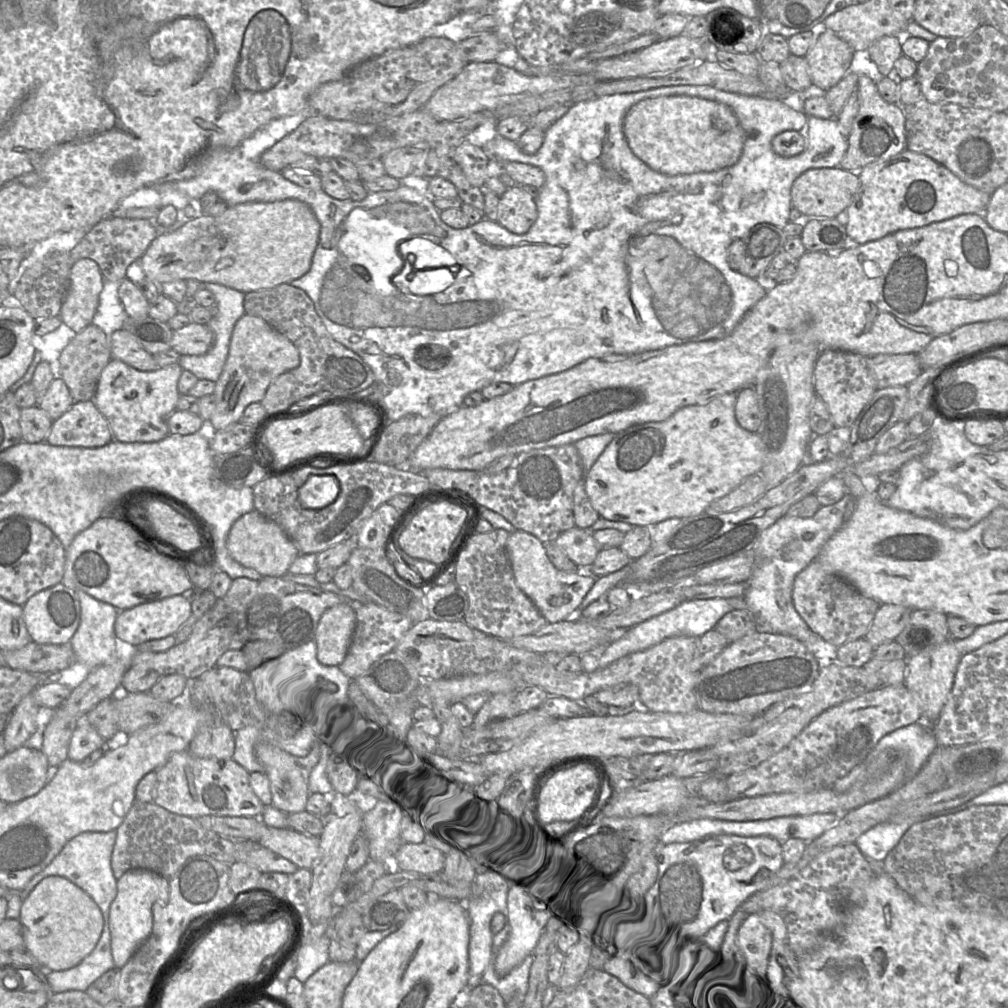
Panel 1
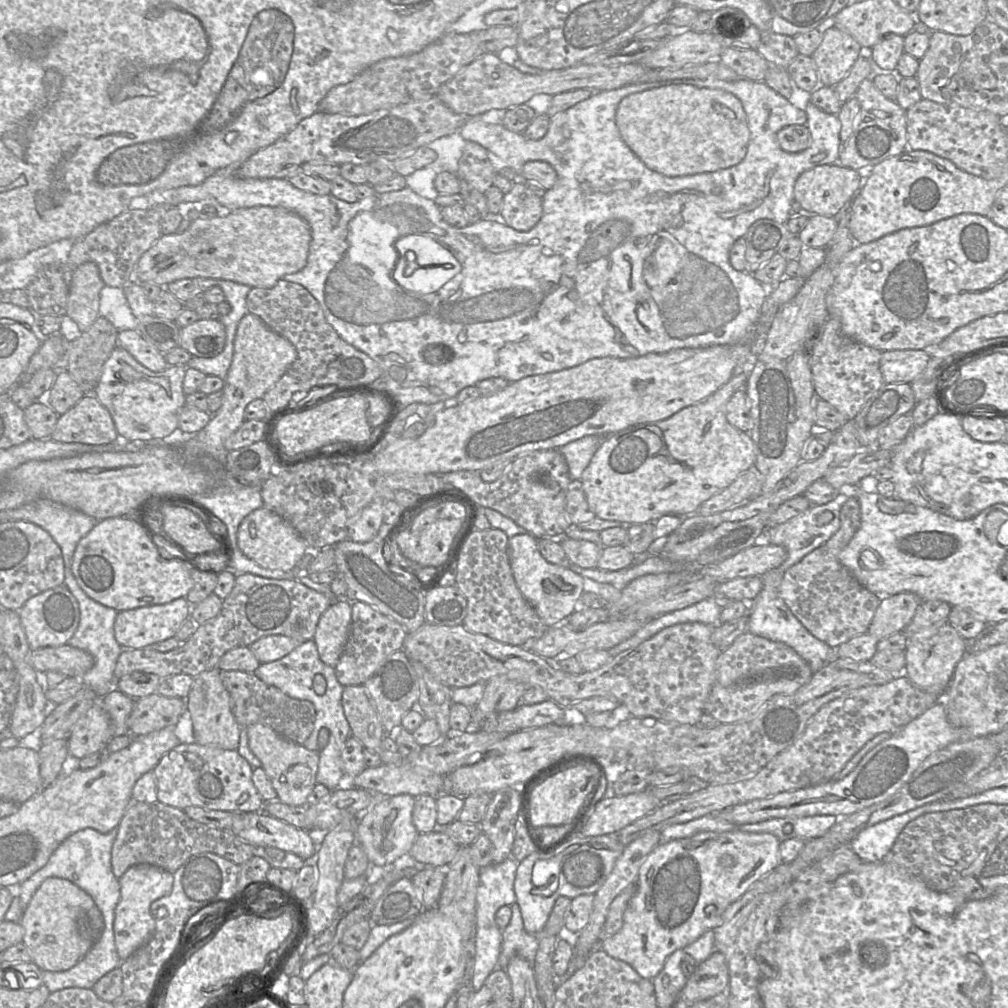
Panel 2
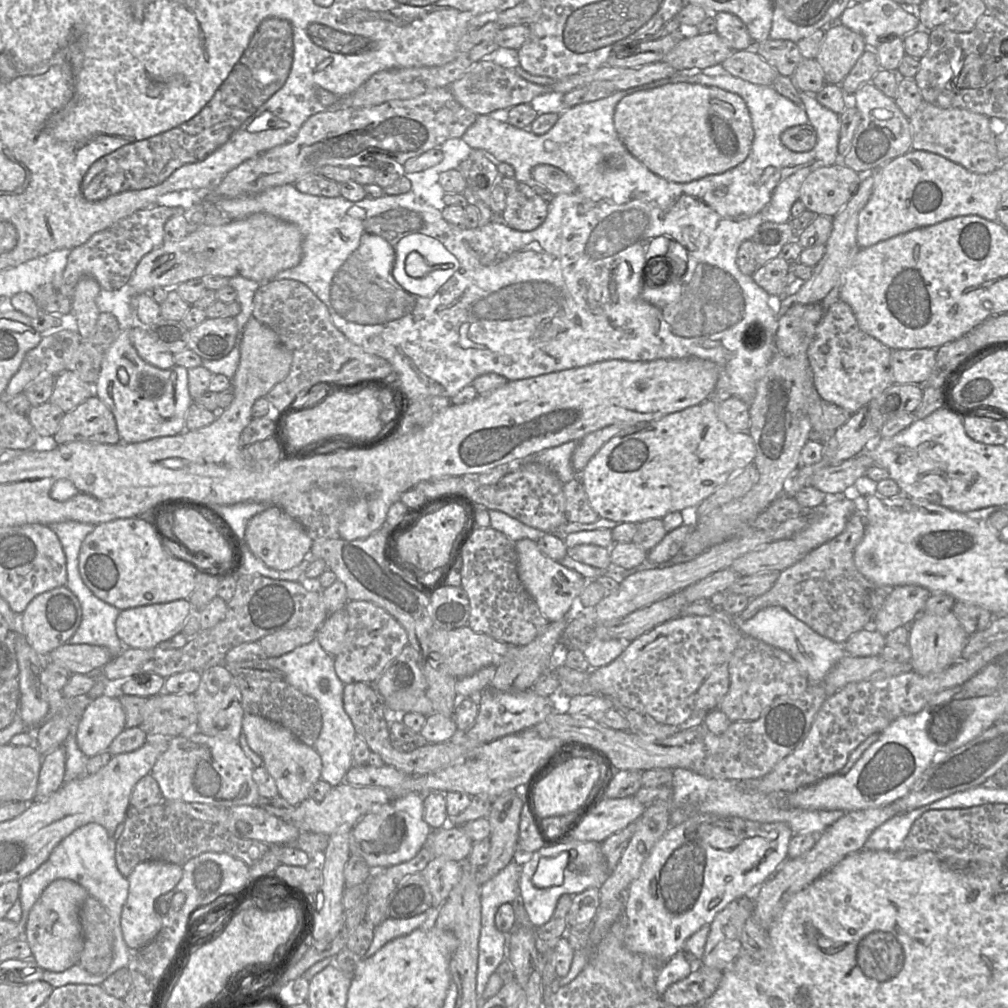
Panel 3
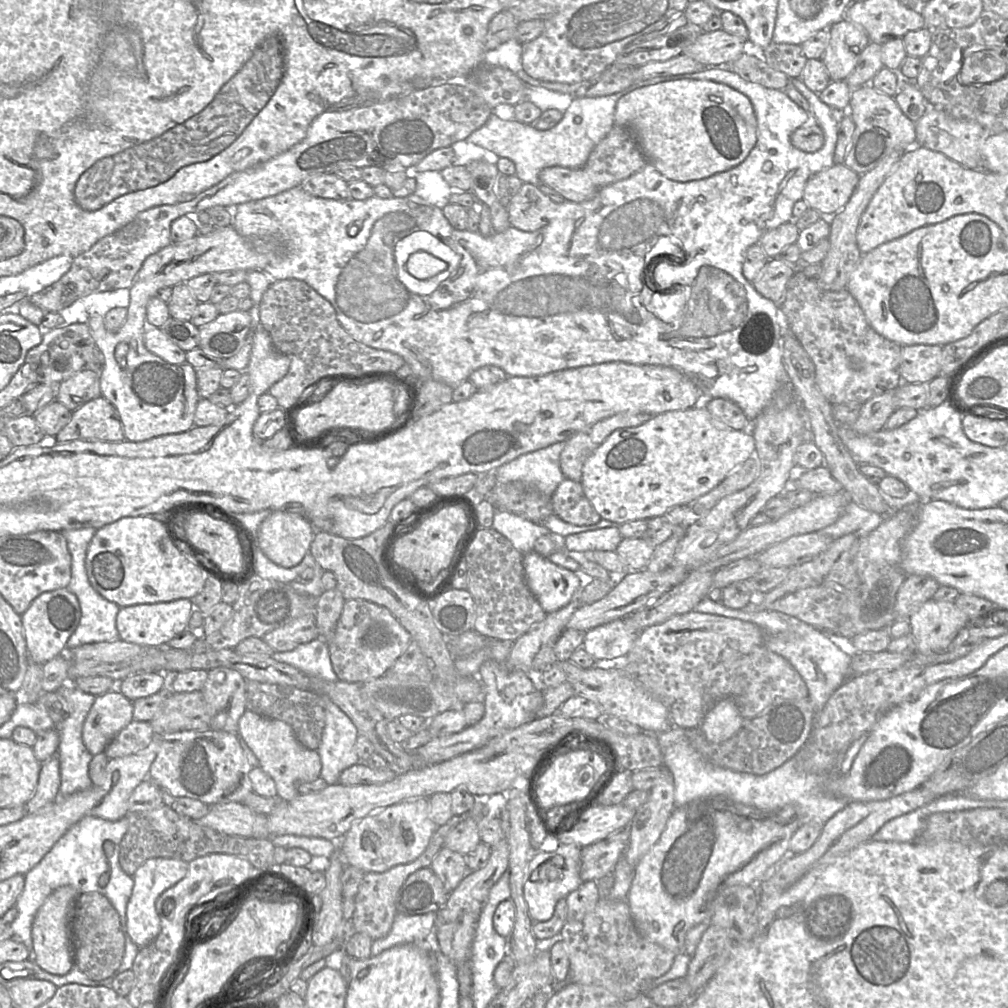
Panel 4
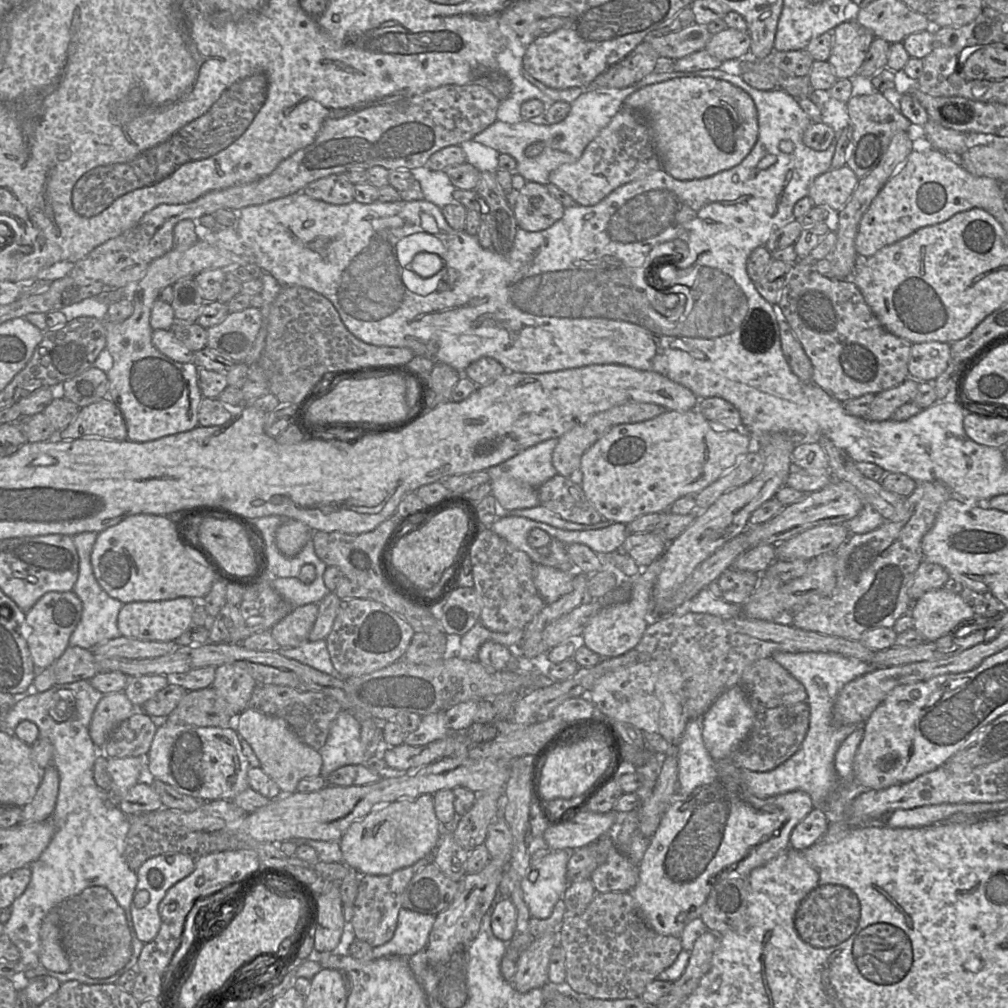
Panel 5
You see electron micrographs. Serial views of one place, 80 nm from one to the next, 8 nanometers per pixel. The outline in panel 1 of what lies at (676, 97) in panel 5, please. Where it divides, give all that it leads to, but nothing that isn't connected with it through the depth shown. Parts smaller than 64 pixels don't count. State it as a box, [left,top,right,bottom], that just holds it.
[623,96,746,176]

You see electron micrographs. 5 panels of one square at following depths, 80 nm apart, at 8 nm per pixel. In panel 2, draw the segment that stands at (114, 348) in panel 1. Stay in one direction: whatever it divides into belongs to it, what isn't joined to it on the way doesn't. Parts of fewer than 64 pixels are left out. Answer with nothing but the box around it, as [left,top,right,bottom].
[117,330,168,372]

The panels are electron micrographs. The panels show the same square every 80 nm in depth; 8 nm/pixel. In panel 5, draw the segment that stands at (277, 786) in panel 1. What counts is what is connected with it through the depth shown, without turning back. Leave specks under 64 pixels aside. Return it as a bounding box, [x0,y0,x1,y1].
[234,707,320,795]

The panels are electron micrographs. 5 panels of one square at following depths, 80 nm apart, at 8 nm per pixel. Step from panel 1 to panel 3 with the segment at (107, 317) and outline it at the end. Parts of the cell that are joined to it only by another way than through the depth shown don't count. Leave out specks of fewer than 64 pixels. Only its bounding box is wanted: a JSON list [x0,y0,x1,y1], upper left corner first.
[96,286,142,331]

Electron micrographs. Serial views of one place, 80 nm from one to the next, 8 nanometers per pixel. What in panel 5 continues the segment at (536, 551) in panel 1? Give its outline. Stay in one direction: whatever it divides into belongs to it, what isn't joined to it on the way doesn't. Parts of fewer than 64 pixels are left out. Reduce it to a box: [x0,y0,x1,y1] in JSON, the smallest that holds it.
[534,565,574,604]

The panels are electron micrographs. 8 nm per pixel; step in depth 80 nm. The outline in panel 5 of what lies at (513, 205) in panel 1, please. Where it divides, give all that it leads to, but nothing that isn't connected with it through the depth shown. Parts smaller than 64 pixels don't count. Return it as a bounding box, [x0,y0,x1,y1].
[512,181,565,232]

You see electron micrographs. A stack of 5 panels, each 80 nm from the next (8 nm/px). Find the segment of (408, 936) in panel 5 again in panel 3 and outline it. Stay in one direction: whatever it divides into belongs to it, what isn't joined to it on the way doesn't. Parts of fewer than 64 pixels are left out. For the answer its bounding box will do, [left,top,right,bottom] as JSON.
[363,907,436,958]

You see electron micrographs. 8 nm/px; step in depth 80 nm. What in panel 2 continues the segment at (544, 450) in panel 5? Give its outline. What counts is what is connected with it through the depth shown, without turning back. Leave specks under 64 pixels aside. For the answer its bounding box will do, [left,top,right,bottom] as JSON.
[558,436,602,480]

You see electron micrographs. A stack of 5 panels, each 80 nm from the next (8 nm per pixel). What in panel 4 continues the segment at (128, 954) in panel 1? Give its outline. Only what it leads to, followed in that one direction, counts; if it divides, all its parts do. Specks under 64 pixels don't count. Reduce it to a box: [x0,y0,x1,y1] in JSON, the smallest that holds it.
[126,858,188,947]

